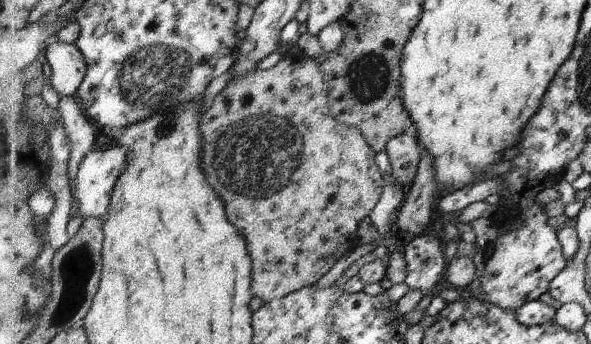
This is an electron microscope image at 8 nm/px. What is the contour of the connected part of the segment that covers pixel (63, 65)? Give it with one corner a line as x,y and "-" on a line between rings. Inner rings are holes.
57,39
48,47
45,58
52,70
51,93
75,96
82,88
89,69
83,50
77,44

